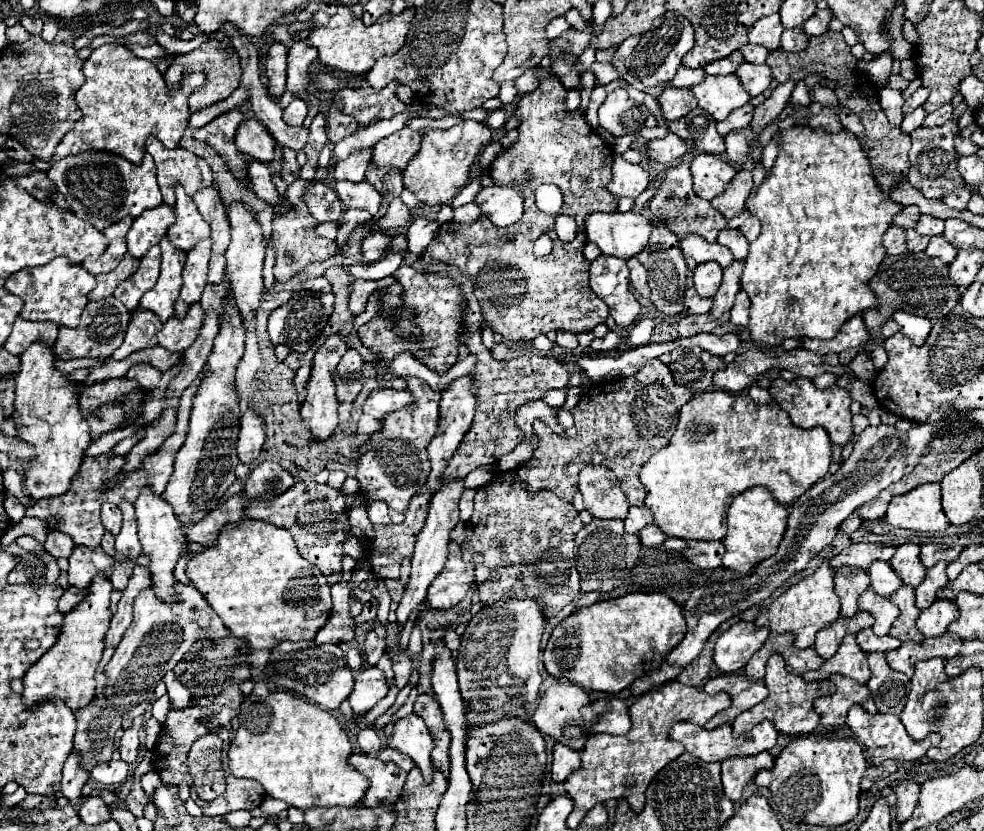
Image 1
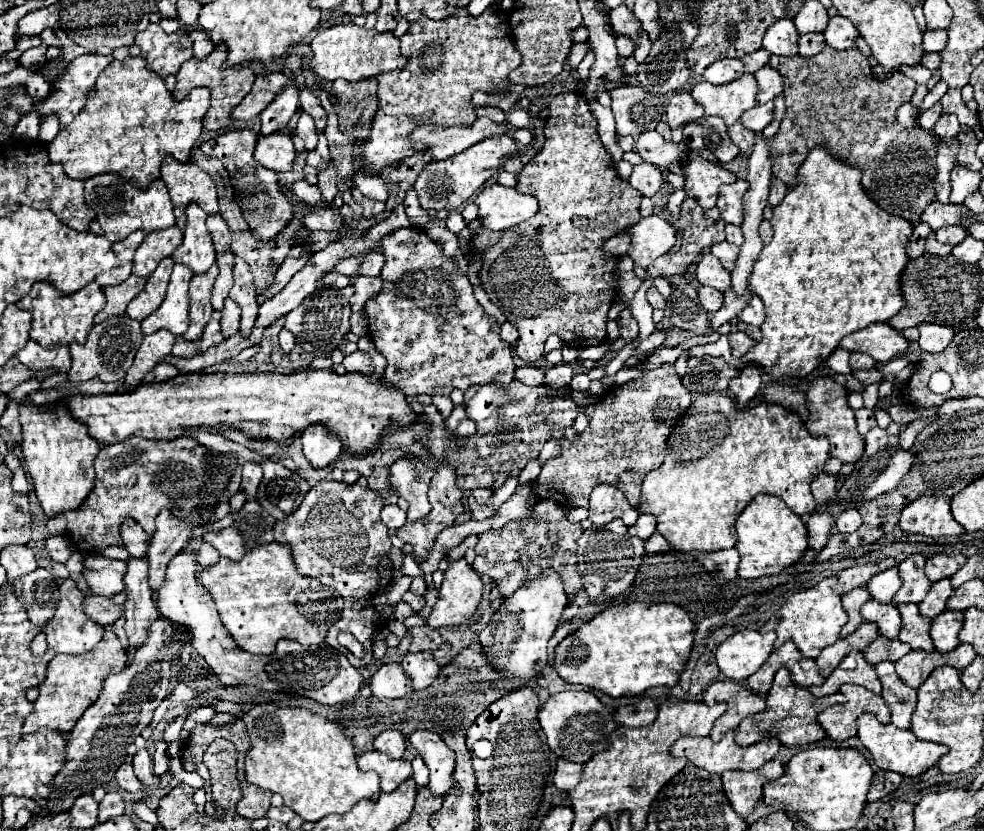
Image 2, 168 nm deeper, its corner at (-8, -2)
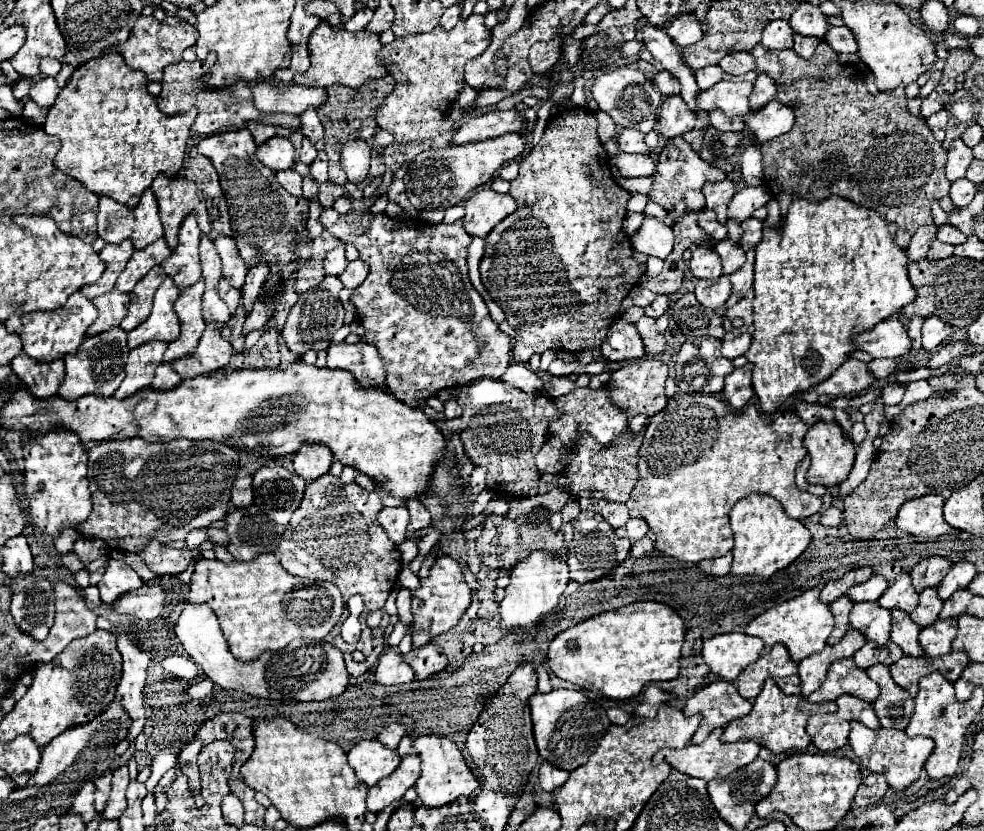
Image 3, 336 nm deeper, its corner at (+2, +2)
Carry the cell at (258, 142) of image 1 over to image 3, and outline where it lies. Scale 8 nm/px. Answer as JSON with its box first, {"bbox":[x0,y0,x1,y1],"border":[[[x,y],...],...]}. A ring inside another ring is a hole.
{"bbox":[255,137,293,171],"border":[[[271,137],[263,145],[257,147],[255,157],[269,169],[281,171],[281,169],[291,169],[293,167],[293,145],[285,137]]]}

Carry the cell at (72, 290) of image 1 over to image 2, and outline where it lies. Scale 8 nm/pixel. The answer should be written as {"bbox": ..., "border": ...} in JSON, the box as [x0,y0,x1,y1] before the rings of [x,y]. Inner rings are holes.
{"bbox":[17,281,105,347],"border":[[[95,281],[71,297],[59,297],[59,293],[55,293],[55,289],[51,289],[51,285],[39,283],[39,285],[33,285],[31,293],[17,305],[21,305],[21,309],[29,311],[33,317],[33,325],[31,325],[33,341],[37,341],[43,347],[71,345],[71,343],[83,343],[87,339],[87,335],[93,327],[95,315],[99,311],[103,311],[103,307],[105,307],[105,295],[103,295],[103,289],[99,289],[99,285]]]}

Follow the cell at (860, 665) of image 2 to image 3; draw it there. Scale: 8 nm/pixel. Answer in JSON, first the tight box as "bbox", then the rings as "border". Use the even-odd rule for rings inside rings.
{"bbox":[807,657,879,703],"border":[[[851,657],[835,661],[829,667],[827,679],[823,681],[823,685],[817,691],[813,691],[807,699],[811,703],[835,701],[843,693],[851,693],[859,699],[869,701],[869,703],[873,703],[879,697],[877,685],[867,677],[867,671],[857,669],[857,665]]]}

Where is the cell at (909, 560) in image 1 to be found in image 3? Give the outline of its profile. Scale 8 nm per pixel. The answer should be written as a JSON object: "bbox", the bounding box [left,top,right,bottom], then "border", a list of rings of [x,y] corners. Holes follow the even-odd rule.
{"bbox":[877,571,919,613],"border":[[[901,571],[877,603],[885,609],[903,609],[911,613],[919,603],[919,595],[911,585],[911,575],[907,571]]]}

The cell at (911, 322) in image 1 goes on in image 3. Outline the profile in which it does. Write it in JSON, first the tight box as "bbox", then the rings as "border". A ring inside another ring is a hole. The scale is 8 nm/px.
{"bbox":[923,317,951,351],"border":[[[929,317],[923,321],[923,349],[933,351],[937,349],[947,335],[951,333],[951,327],[947,323],[943,323],[939,317]]]}

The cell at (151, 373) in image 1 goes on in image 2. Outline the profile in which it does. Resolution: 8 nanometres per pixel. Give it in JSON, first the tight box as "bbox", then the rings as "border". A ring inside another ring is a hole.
{"bbox":[143,363,179,383],"border":[[[159,363],[151,373],[147,373],[147,377],[143,379],[145,383],[163,383],[163,381],[169,381],[173,379],[175,375],[179,375],[179,371],[175,369],[175,365],[171,363]]]}

